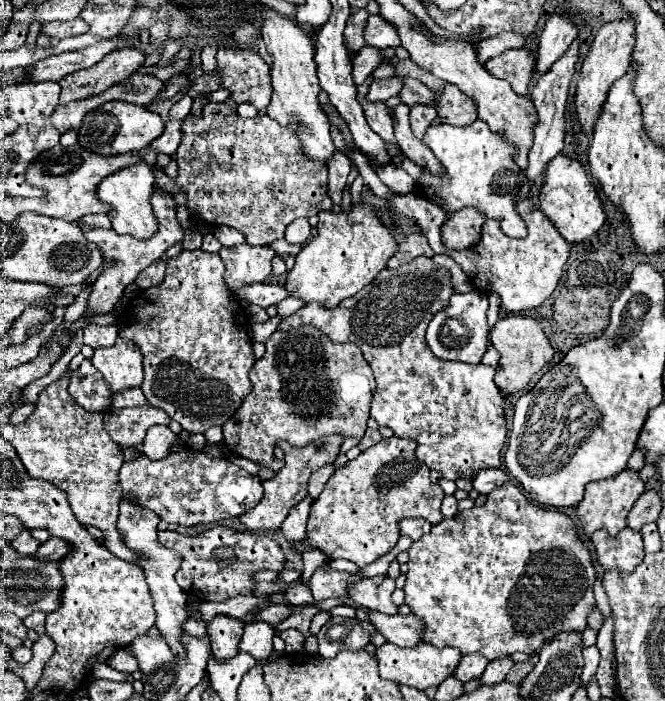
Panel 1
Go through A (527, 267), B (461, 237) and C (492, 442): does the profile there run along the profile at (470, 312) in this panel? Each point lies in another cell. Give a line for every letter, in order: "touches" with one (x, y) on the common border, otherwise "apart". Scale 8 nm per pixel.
A: touches (480, 291)
B: apart
C: touches (430, 348)

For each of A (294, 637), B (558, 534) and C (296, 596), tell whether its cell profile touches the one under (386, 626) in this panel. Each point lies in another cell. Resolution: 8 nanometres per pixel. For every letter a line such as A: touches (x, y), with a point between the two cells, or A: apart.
A: apart
B: touches (421, 622)
C: apart

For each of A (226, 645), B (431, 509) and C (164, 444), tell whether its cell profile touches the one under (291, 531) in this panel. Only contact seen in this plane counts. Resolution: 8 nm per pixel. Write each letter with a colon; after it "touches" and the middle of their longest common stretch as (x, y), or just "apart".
A: apart
B: touches (305, 525)
C: apart

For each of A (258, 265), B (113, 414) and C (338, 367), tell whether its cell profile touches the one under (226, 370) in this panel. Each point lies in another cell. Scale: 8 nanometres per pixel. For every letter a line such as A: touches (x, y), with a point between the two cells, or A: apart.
A: touches (223, 275)
B: touches (160, 409)
C: touches (246, 396)

